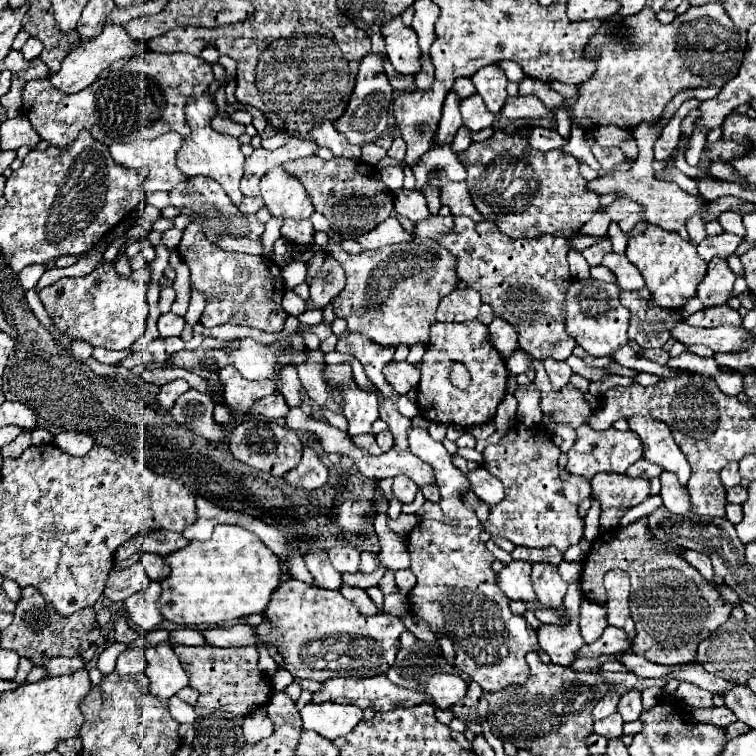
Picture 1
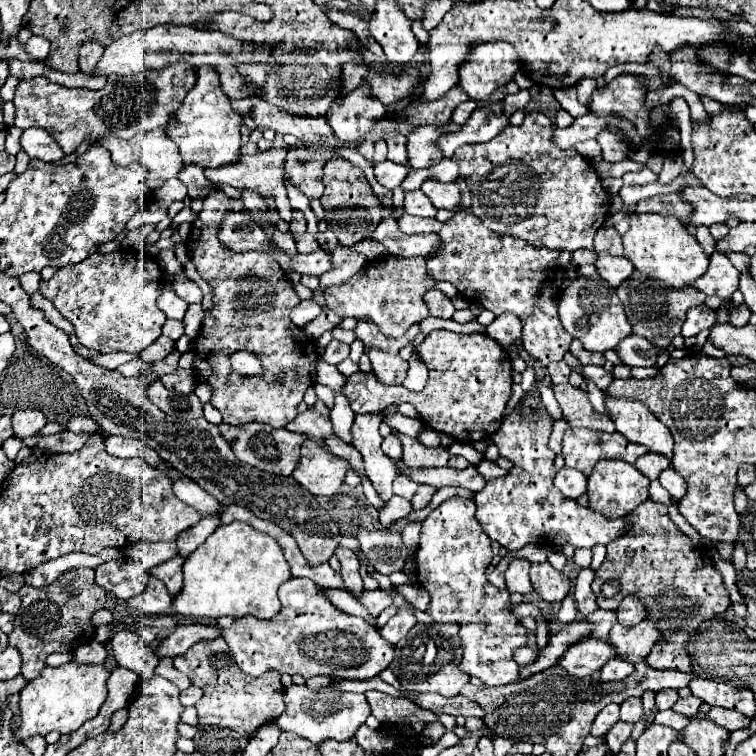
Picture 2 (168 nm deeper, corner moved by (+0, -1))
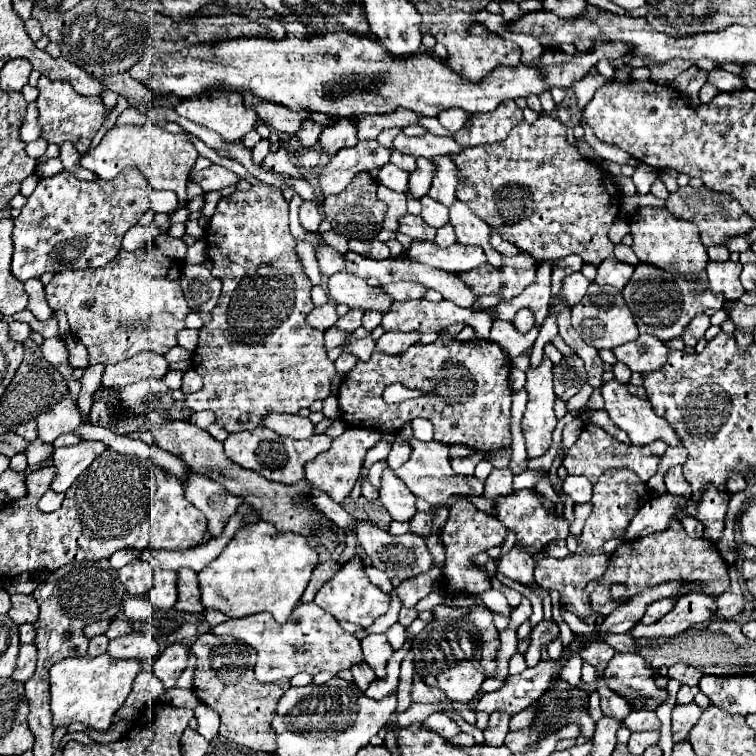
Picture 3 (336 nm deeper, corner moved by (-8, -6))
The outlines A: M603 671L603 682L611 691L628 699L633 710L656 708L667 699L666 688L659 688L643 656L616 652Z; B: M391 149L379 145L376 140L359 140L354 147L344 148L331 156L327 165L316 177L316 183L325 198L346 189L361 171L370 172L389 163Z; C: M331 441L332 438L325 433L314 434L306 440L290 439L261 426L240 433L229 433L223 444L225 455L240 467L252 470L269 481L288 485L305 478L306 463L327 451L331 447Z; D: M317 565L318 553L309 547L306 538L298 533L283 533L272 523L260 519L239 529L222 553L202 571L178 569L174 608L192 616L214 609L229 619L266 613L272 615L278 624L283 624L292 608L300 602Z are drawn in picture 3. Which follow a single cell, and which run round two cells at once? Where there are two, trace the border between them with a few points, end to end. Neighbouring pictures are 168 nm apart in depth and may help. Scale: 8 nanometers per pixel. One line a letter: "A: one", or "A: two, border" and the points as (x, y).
A: one
B: one
C: one
D: two, border (197, 572), (196, 582), (199, 589), (199, 600), (203, 609)

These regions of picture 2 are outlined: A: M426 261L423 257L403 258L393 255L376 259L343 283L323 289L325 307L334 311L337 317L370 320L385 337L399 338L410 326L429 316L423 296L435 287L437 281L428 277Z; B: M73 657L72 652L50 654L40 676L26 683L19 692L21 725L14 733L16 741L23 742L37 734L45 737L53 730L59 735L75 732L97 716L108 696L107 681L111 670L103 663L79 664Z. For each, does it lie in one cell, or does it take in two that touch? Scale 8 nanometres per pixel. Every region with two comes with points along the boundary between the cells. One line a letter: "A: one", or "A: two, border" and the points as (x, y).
A: one
B: two, border (73, 659), (56, 666), (46, 665)

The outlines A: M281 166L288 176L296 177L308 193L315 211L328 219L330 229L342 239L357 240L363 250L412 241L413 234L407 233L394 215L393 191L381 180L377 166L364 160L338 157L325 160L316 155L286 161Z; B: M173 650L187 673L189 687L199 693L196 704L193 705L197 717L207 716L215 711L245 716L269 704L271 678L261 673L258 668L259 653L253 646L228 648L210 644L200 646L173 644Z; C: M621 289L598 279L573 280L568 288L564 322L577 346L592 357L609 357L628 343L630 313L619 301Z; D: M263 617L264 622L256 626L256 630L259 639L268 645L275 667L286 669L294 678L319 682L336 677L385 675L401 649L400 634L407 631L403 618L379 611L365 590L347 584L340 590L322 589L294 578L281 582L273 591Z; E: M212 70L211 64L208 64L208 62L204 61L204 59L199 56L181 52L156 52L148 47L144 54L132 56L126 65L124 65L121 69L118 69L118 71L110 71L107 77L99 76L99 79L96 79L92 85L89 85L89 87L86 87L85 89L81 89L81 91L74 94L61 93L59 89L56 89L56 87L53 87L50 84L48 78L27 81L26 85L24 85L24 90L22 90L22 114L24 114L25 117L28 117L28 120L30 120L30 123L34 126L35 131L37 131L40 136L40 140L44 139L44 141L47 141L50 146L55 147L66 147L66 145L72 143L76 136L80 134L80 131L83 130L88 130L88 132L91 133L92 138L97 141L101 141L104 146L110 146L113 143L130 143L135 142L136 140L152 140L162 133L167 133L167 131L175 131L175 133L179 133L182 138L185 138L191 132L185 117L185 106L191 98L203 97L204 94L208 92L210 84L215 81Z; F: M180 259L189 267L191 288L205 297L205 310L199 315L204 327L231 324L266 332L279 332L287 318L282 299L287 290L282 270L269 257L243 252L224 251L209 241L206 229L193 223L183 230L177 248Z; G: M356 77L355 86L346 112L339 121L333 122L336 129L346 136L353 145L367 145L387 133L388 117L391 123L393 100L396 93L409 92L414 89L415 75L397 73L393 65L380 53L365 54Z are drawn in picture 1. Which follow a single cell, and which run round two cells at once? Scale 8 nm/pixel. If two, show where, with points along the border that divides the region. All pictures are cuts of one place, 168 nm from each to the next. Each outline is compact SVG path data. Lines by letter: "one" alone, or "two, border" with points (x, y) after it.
A: two, border (393, 215), (382, 220), (356, 239)
B: one
C: one
D: two, border (339, 590), (362, 615), (367, 616), (379, 612)
E: one
F: one
G: two, border (386, 59), (383, 62), (386, 76), (396, 92)

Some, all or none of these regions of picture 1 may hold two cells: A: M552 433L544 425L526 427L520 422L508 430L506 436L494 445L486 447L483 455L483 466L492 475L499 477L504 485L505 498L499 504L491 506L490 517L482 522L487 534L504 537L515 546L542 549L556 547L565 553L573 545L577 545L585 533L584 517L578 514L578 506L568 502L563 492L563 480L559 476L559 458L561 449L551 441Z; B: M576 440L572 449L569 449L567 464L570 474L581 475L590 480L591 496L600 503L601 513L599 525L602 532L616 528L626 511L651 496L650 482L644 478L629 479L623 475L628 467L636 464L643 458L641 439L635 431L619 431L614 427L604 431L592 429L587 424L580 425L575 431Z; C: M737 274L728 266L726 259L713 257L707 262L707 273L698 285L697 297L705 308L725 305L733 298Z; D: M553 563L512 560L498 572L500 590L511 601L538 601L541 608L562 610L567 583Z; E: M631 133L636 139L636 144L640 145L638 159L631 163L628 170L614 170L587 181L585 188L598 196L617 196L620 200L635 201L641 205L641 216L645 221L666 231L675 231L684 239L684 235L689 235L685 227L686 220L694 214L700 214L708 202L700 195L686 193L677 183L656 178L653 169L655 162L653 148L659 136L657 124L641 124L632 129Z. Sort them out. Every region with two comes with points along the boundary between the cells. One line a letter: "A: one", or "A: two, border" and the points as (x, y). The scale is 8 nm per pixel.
A: one
B: two, border (622, 474), (618, 472), (598, 472), (590, 480)
C: one
D: two, border (531, 563), (530, 580), (537, 599)
E: one

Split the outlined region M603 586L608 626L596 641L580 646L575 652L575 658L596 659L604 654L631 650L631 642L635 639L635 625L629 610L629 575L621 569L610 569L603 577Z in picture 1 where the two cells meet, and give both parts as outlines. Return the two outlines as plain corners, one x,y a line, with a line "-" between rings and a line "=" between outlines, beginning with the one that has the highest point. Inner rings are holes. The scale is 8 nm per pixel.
610,569
603,577
604,608
608,626
618,627
627,636
629,642
635,639
635,625
629,610
631,581
627,572
=
606,626
601,637
591,643
585,643
584,646
580,646
575,652
575,658
588,658
596,659
604,654
615,654
616,652
631,650
631,642
627,640
624,631
614,626

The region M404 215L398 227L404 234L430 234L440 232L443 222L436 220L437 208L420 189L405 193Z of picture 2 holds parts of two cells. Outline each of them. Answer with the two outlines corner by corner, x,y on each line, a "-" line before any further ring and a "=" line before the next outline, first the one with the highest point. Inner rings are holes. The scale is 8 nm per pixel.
420,189
406,192
403,205
405,213
423,218
436,217
437,208
433,206
428,196
426,196
=
404,213
402,218
398,220
398,227
404,234
430,234
440,232
443,222
439,222
435,217
423,218

